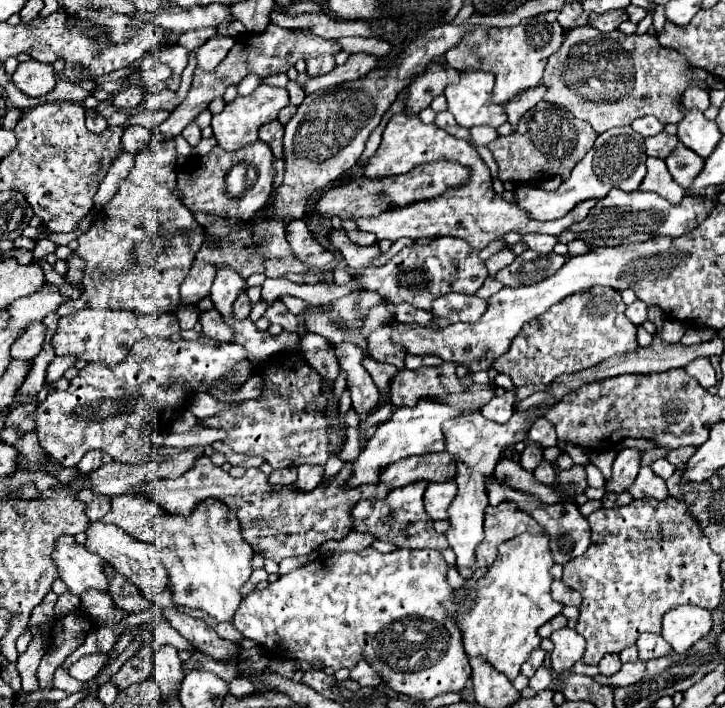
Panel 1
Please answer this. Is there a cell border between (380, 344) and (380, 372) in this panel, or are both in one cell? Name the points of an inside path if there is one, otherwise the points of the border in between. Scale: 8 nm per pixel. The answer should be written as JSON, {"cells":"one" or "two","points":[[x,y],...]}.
{"cells":"two","points":[[366,355],[369,356],[369,358],[375,359],[375,362],[391,364],[391,366],[398,368],[399,372]]}

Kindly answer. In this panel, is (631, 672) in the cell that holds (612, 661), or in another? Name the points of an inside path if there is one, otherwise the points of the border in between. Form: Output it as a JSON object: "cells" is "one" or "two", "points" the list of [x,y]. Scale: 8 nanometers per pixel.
{"cells":"two","points":[[600,674],[605,676],[612,676],[618,674],[618,671],[620,671],[623,664]]}

